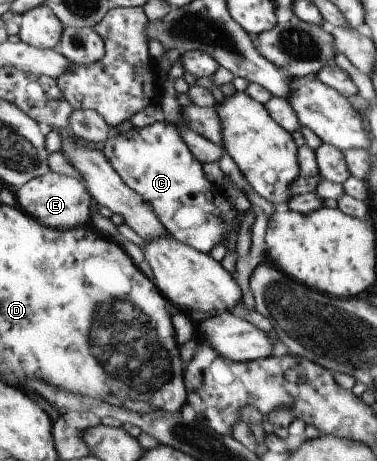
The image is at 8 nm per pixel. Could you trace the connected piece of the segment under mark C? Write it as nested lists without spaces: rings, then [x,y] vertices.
[[[164,120],[145,128],[133,127],[128,132],[111,136],[107,140],[103,152],[108,156],[124,182],[152,206],[165,229],[177,241],[187,243],[188,246],[200,252],[210,253],[219,244],[225,245],[231,232],[236,231],[238,236],[239,231],[242,230],[247,211],[239,212],[233,204],[229,204],[229,200],[227,200],[227,196],[223,196],[222,190],[207,180],[207,176],[203,172],[203,163],[195,158],[173,124]]]

